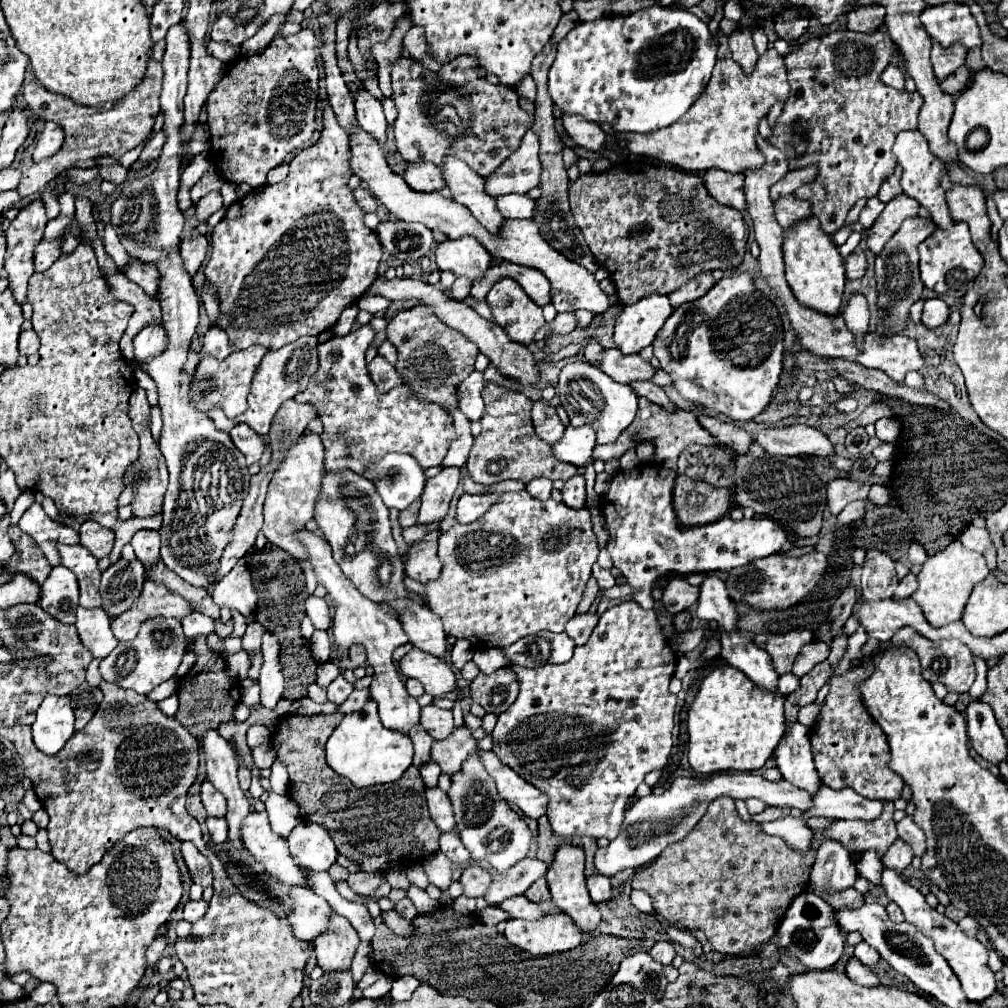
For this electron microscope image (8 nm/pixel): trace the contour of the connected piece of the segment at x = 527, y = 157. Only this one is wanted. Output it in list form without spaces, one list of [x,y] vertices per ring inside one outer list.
[[[528,132],[522,140],[522,146],[494,176],[486,178],[486,192],[492,196],[502,196],[502,194],[526,194],[532,188],[540,184],[540,174],[542,166],[538,160],[540,154],[540,142],[534,132]]]

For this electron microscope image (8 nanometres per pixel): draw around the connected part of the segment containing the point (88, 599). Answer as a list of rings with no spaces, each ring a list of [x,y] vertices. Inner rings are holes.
[[[80,544],[76,546],[58,546],[62,564],[70,568],[78,576],[80,584],[80,606],[84,608],[100,608],[102,596],[98,592],[98,584],[102,578],[102,570],[98,568],[98,560]]]

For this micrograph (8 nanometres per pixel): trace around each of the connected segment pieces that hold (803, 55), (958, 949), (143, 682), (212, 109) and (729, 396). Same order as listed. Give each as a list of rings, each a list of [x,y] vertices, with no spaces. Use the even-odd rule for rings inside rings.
[[[838,30],[824,38],[812,38],[806,40],[802,46],[794,48],[784,56],[784,64],[788,70],[788,84],[790,84],[790,98],[784,104],[782,116],[778,118],[778,124],[772,128],[774,138],[770,144],[776,148],[782,148],[788,156],[790,170],[802,168],[808,164],[818,164],[820,174],[814,182],[798,188],[794,196],[806,200],[812,204],[814,216],[820,218],[822,230],[828,234],[834,234],[844,226],[844,220],[852,206],[860,198],[876,196],[882,180],[894,170],[896,156],[892,152],[892,144],[902,130],[918,130],[918,112],[922,106],[922,96],[918,92],[910,94],[906,90],[894,90],[886,84],[882,84],[880,74],[890,64],[890,58],[896,54],[896,44],[890,40],[890,36],[882,32],[874,34],[858,34],[850,30]],[[794,136],[806,136],[810,140],[810,148],[804,156],[796,158],[790,150],[790,140]]]
[[[882,868],[880,886],[884,888],[886,896],[902,908],[902,912],[906,916],[906,922],[914,924],[922,934],[926,934],[926,936],[930,936],[934,940],[936,950],[946,958],[946,962],[950,964],[950,968],[958,976],[958,980],[962,984],[962,990],[966,992],[966,996],[970,996],[970,1000],[984,1002],[986,998],[990,998],[996,992],[994,972],[988,966],[988,950],[984,948],[984,944],[978,938],[966,936],[956,922],[952,922],[950,918],[946,918],[946,916],[938,914],[934,908],[930,908],[926,904],[924,896],[920,894],[920,890],[914,888],[900,872],[896,872],[892,868]]]
[[[172,618],[146,620],[140,634],[130,644],[118,644],[118,648],[100,662],[100,674],[104,682],[114,682],[124,690],[134,690],[138,694],[152,692],[158,684],[172,678],[180,666],[180,660],[186,652],[182,624]]]
[[[302,30],[282,40],[274,38],[262,54],[242,56],[228,64],[224,78],[206,100],[212,132],[210,160],[224,172],[228,182],[248,184],[250,188],[264,186],[266,174],[312,138],[318,82],[320,70],[312,30]]]
[[[732,272],[732,274],[726,274],[722,280],[718,280],[704,296],[692,300],[692,302],[686,302],[678,308],[672,310],[670,318],[664,322],[664,326],[658,330],[654,342],[654,356],[660,360],[660,368],[664,372],[668,372],[674,380],[674,388],[682,394],[684,400],[690,400],[694,404],[702,404],[708,412],[712,414],[722,414],[730,420],[754,420],[772,400],[772,394],[774,394],[774,388],[778,386],[778,380],[780,380],[780,372],[782,372],[782,358],[784,358],[784,330],[782,330],[782,318],[780,318],[780,312],[778,308],[770,302],[768,296],[764,296],[760,290],[754,288],[752,284],[752,274],[750,272]]]

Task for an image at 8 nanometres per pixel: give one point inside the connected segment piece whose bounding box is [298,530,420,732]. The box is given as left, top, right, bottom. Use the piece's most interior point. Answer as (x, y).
(357, 620)

